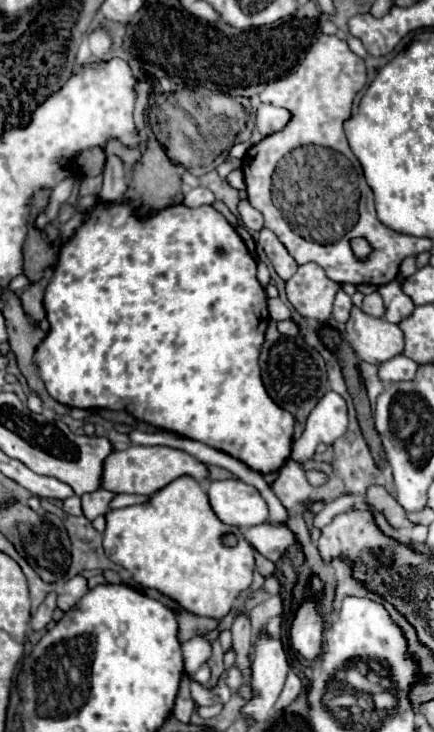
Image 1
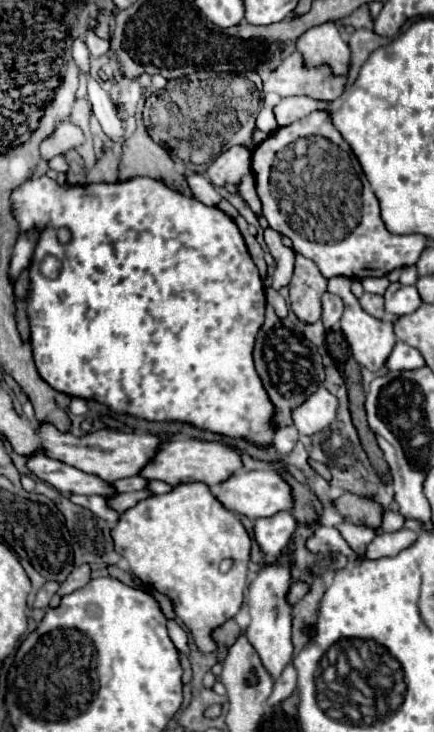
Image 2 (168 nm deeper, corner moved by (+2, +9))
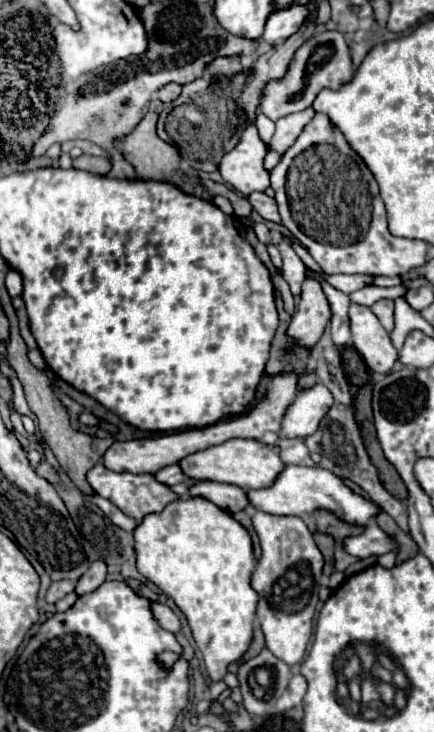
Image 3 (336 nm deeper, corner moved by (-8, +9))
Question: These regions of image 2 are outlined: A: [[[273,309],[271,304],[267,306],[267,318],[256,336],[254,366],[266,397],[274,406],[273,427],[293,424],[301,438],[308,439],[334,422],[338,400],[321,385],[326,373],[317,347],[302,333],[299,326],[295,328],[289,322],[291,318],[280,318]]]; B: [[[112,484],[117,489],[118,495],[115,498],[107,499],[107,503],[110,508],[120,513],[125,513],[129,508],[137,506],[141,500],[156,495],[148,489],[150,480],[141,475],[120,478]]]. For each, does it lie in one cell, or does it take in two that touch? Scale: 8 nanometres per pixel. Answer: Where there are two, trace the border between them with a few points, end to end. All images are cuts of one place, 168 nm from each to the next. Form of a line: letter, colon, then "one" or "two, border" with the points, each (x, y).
A: two, border (320, 384), (313, 393), (291, 411), (293, 423)
B: two, border (147, 489), (143, 488), (118, 493)

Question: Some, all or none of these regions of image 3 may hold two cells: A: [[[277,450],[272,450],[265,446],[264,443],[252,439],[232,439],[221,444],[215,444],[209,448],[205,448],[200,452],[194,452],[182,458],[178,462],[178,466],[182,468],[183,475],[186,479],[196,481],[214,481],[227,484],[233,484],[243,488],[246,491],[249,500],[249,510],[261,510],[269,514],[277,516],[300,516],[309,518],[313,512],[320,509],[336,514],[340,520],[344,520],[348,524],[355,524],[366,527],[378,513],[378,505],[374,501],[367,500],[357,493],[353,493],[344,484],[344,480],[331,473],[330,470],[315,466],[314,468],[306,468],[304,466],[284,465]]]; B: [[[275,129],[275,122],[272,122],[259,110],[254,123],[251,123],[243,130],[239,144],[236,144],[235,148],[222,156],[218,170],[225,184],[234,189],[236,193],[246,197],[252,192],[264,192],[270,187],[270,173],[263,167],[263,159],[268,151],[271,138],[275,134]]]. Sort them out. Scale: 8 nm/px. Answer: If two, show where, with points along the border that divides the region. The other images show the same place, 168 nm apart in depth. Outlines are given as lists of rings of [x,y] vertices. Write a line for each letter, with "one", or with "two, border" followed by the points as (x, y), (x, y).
A: two, border (284, 465), (274, 481), (267, 487), (245, 490)
B: two, border (254, 122), (258, 137), (267, 146)

